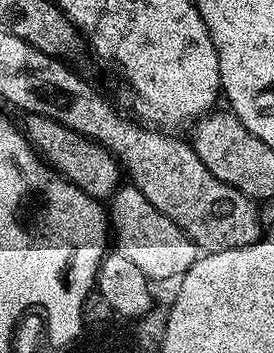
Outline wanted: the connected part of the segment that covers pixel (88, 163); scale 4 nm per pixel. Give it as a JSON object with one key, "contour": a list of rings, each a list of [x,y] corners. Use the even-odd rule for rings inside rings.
{"contour":[[[34,116],[23,117],[22,131],[28,137],[28,143],[36,150],[37,156],[61,176],[65,176],[71,184],[78,186],[86,194],[97,198],[111,197],[122,184],[122,169],[116,163],[115,156],[108,149],[87,140],[82,134],[62,126],[62,122],[54,122],[54,118]]]}

